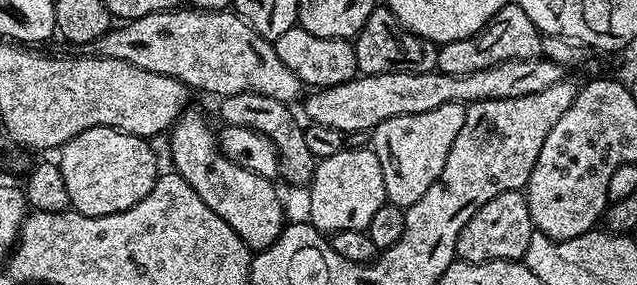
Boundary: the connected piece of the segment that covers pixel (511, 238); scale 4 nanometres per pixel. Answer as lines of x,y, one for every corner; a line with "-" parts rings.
511,190
494,196
478,212
474,212
457,237
455,257
465,262
507,262
525,256
532,242
534,227
527,197
521,191

